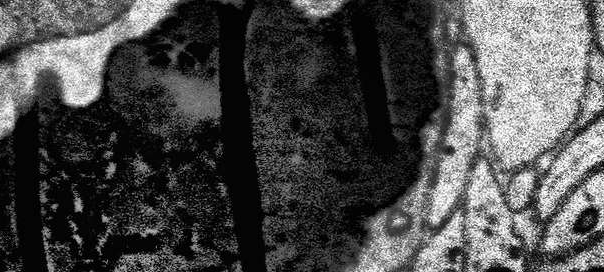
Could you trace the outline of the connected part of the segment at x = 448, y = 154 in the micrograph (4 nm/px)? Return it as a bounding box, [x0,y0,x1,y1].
[426,42,486,230]

